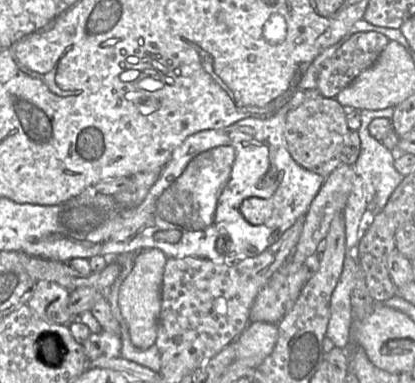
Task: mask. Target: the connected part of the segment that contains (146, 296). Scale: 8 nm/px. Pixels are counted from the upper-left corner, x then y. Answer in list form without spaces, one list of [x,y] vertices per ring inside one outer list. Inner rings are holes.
[[[146,248],[139,251],[132,270],[119,289],[118,303],[121,314],[127,323],[131,342],[139,350],[150,348],[157,338],[166,260],[166,255],[158,248]]]

